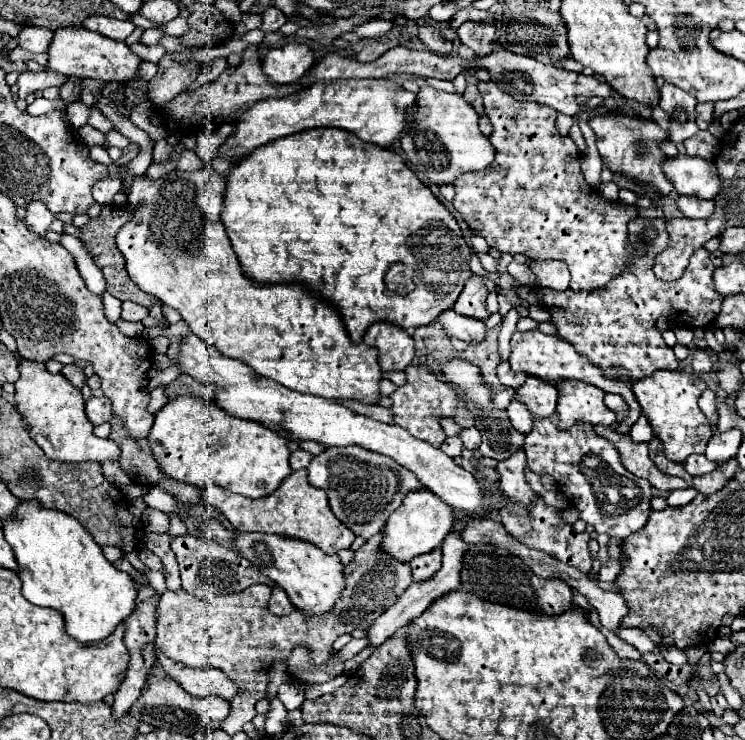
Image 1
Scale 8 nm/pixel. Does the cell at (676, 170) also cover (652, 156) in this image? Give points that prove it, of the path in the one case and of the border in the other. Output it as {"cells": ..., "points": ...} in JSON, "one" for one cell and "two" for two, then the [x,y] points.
{"cells":"two","points":[[668,158],[668,160],[665,162],[665,165],[663,166],[663,170],[666,172],[667,178],[669,178],[669,180],[674,184],[675,190]]}

